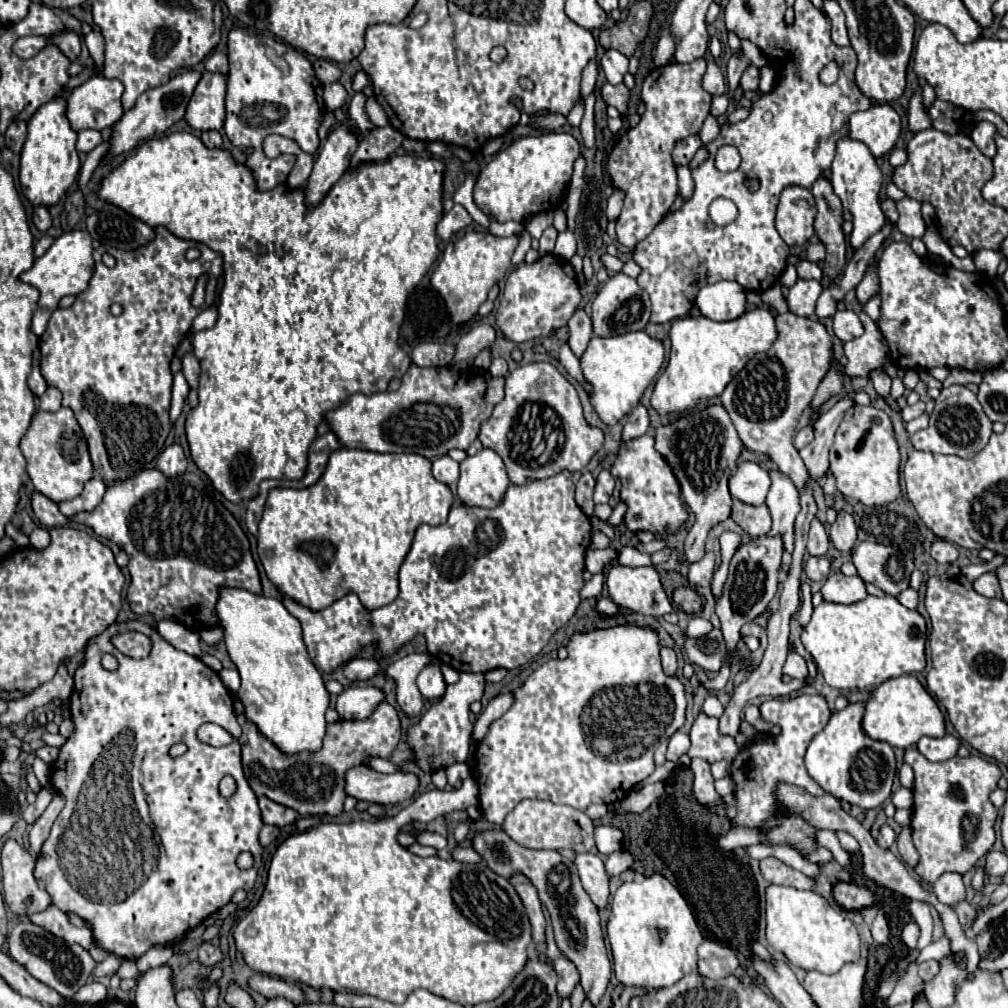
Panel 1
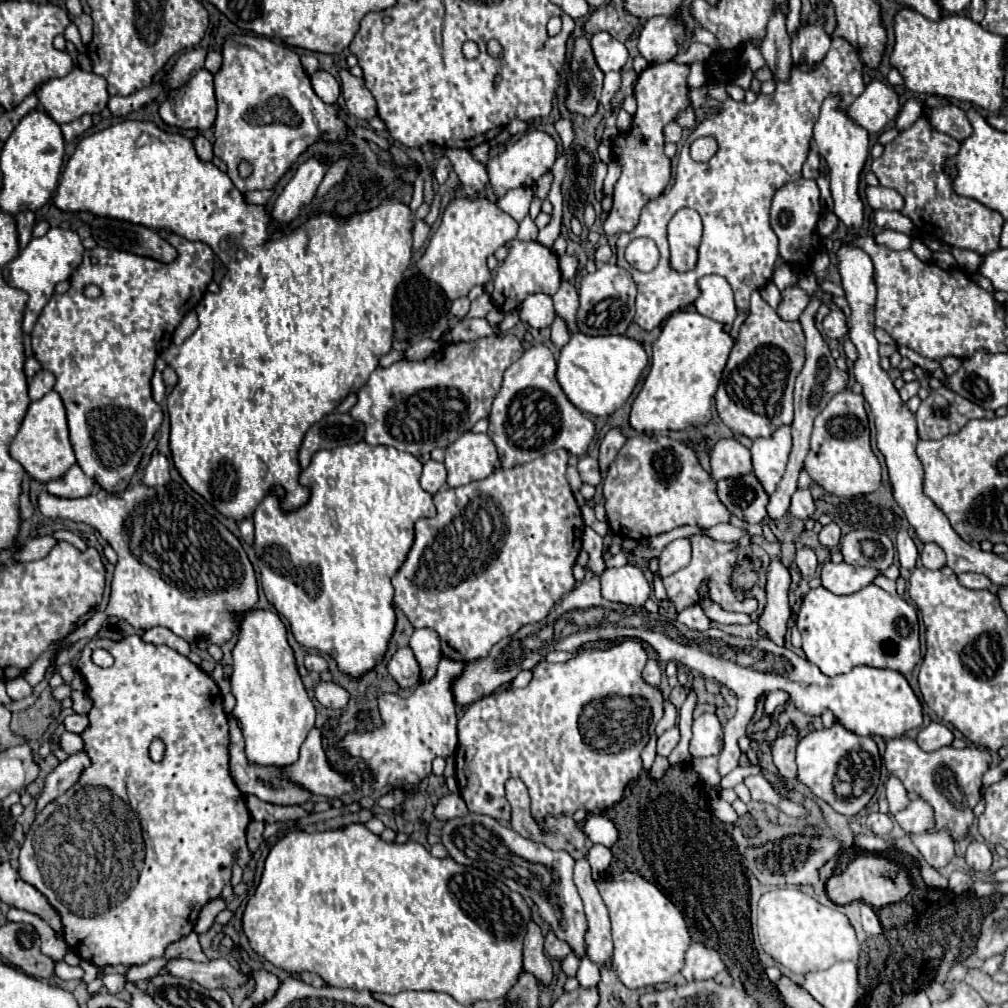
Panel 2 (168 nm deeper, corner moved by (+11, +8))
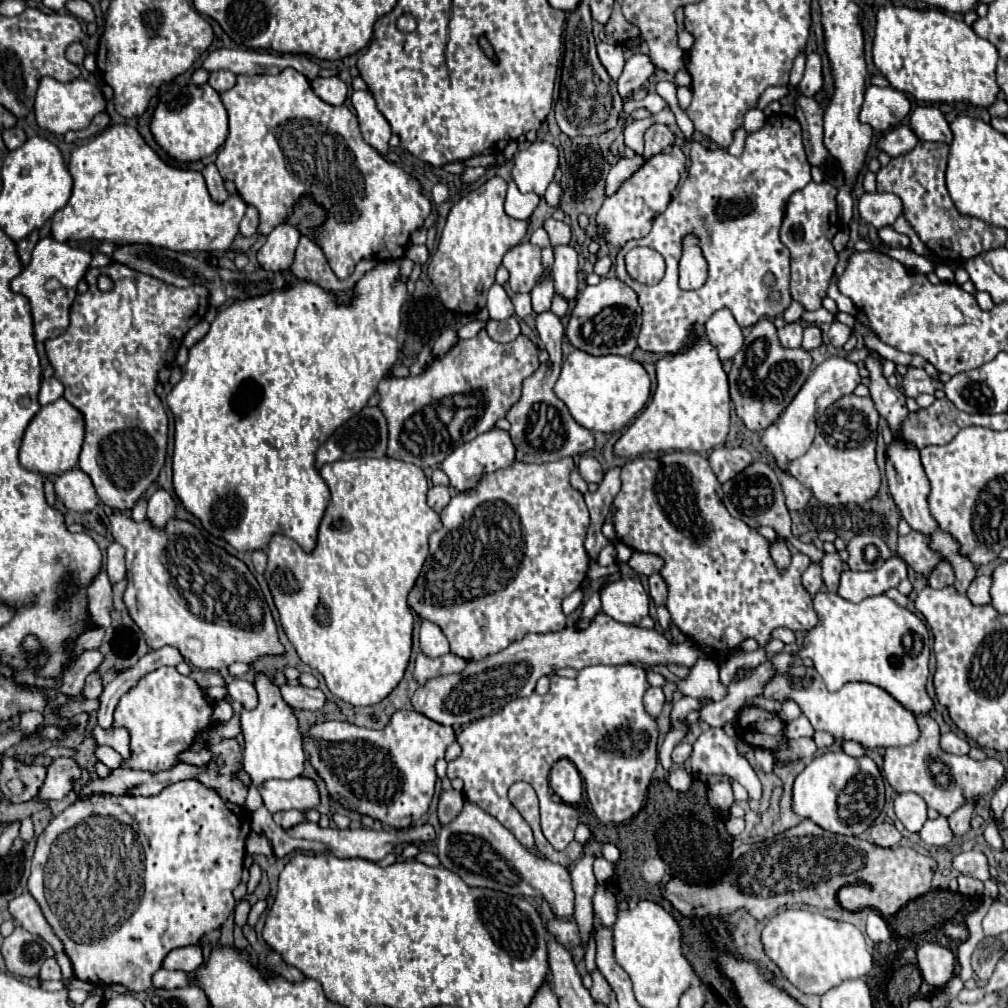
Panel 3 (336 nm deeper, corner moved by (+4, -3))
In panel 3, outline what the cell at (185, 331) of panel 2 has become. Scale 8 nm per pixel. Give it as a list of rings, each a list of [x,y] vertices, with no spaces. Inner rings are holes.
[[[203,319],[203,321],[197,323],[191,331],[187,331],[187,335],[183,337],[183,345],[185,345],[185,347],[193,347],[199,339],[203,339],[203,335],[207,335],[207,331],[209,331],[209,323]]]

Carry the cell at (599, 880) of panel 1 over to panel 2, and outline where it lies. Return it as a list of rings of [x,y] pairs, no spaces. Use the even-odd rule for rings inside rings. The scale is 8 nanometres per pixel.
[[[586,858],[576,860],[574,882],[578,886],[580,898],[584,902],[586,918],[588,918],[588,934],[586,934],[588,958],[596,964],[604,964],[612,956],[610,918],[608,918],[608,908],[590,876],[590,864]]]

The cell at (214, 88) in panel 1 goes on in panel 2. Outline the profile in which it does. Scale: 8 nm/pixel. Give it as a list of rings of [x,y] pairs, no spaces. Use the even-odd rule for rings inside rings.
[[[198,70],[182,88],[168,94],[160,104],[160,116],[168,126],[206,130],[216,120],[212,74]]]

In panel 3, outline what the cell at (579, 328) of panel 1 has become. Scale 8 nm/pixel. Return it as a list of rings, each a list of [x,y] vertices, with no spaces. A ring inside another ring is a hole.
[[[555,245],[553,253],[555,291],[569,301],[577,295],[577,251],[571,245]]]

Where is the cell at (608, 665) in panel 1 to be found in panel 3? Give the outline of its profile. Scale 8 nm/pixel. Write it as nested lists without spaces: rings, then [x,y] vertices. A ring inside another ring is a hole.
[[[591,665],[579,671],[575,679],[565,679],[551,675],[551,689],[545,695],[529,695],[523,699],[513,699],[503,707],[503,711],[481,717],[473,721],[457,737],[461,745],[461,755],[449,763],[447,775],[461,777],[465,781],[465,799],[475,801],[485,813],[493,815],[503,827],[507,827],[519,839],[519,815],[507,799],[507,789],[515,781],[527,781],[539,795],[541,803],[541,827],[547,841],[555,849],[565,849],[573,841],[575,827],[579,823],[579,811],[575,805],[563,803],[549,787],[549,771],[561,757],[575,763],[587,789],[587,807],[597,815],[601,823],[627,823],[633,819],[645,801],[647,787],[651,783],[653,771],[657,767],[657,723],[643,709],[643,693],[647,691],[647,671],[641,665]]]

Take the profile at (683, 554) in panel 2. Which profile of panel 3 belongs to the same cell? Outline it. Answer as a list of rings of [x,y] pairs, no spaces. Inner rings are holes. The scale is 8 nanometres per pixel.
[[[659,573],[649,575],[649,595],[655,605],[665,605],[667,599],[667,585]]]

